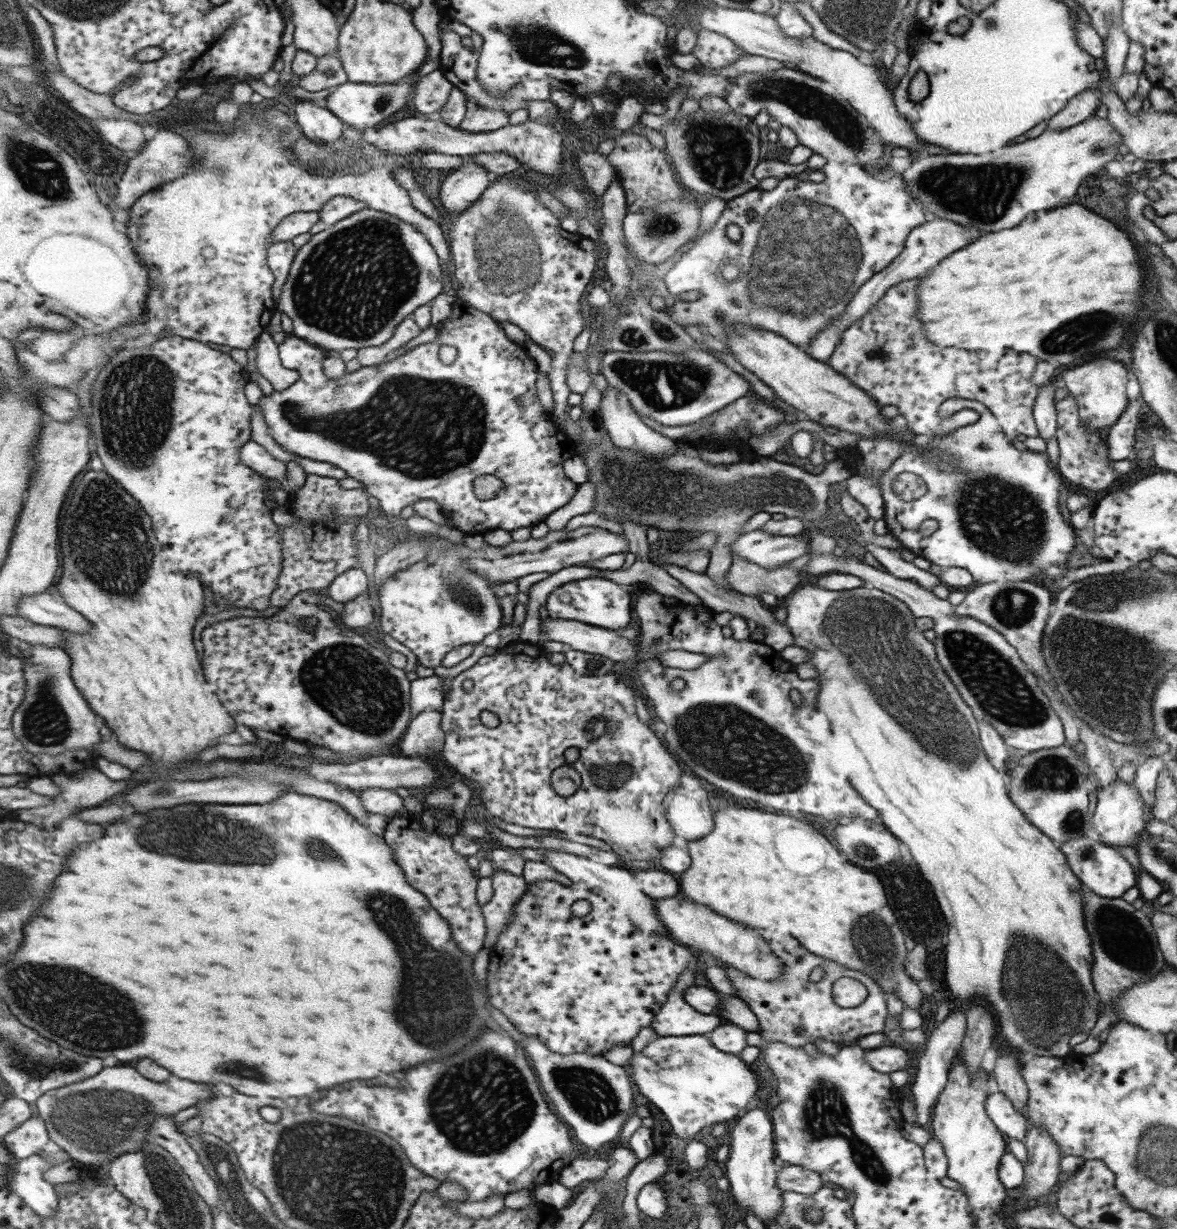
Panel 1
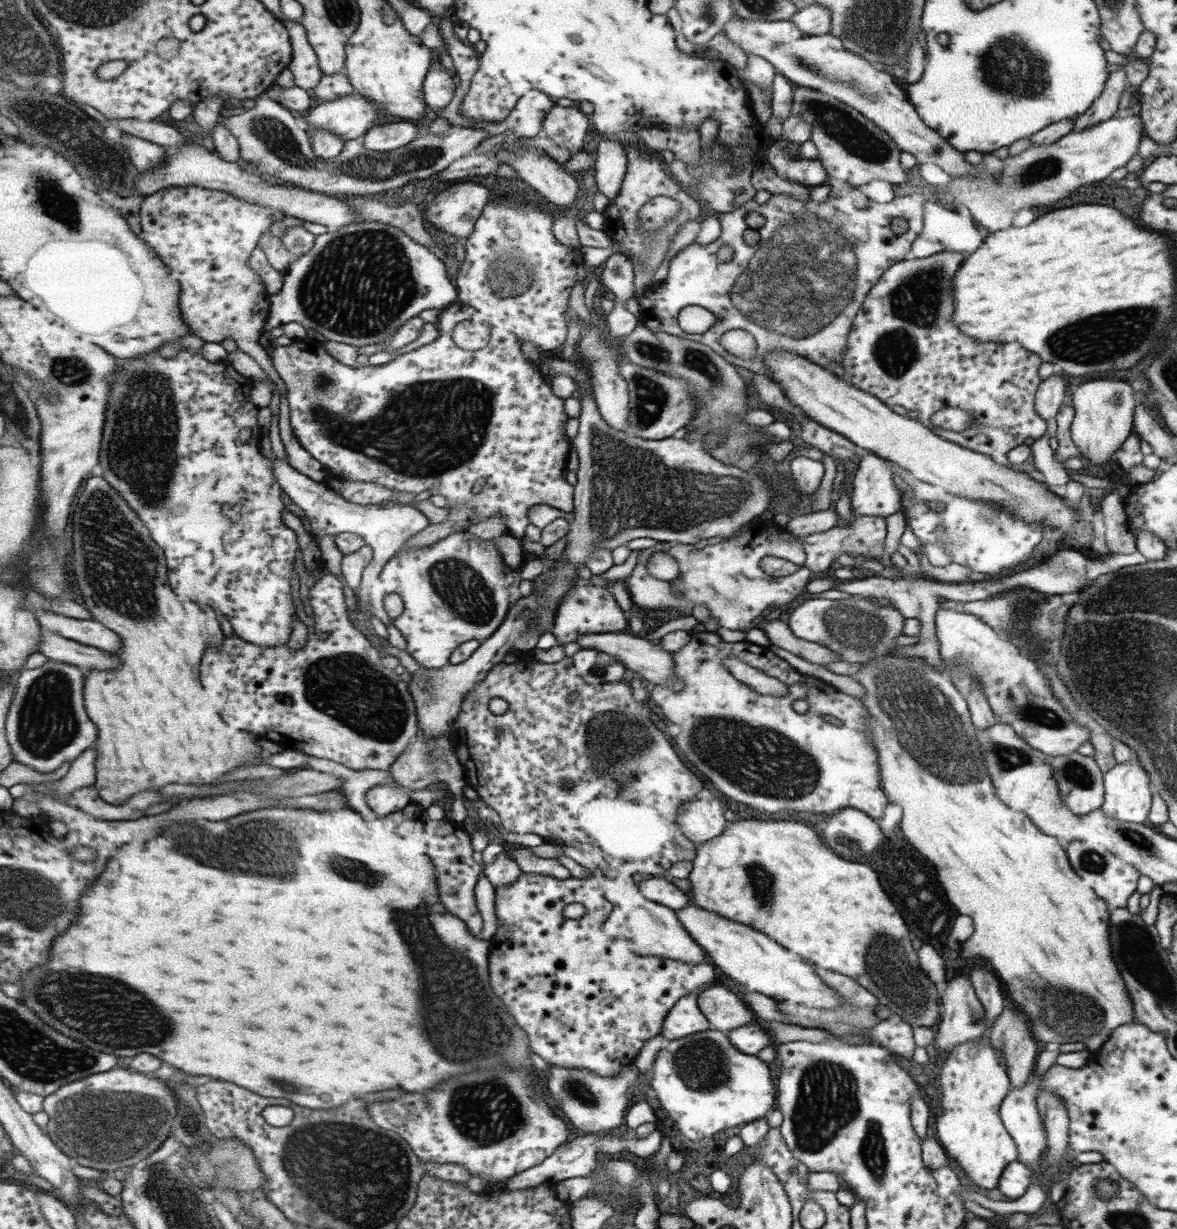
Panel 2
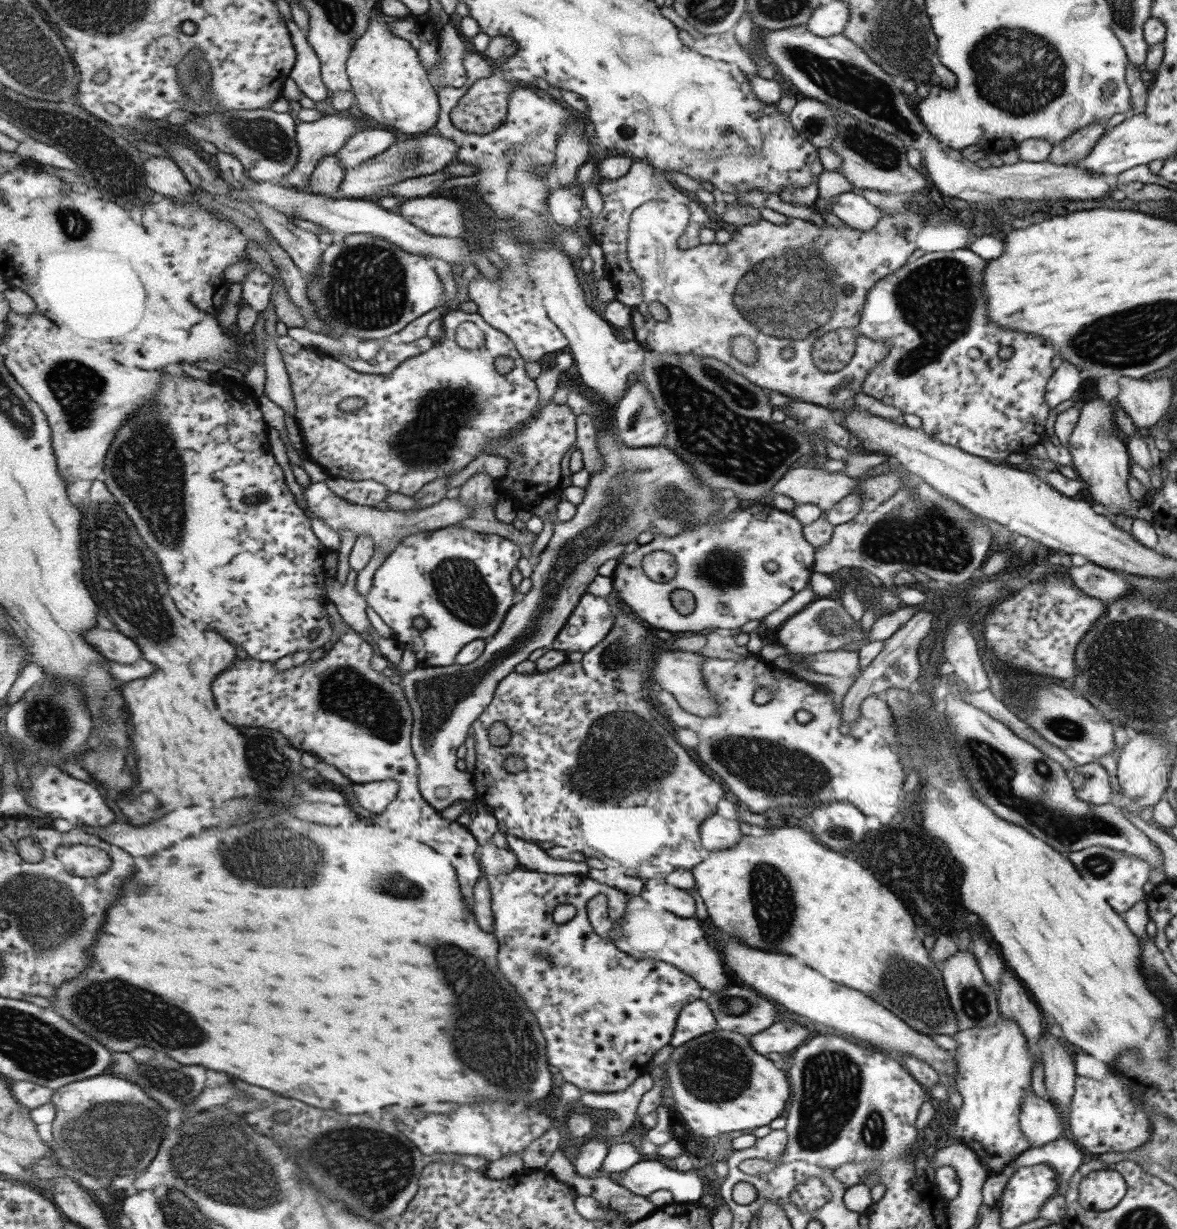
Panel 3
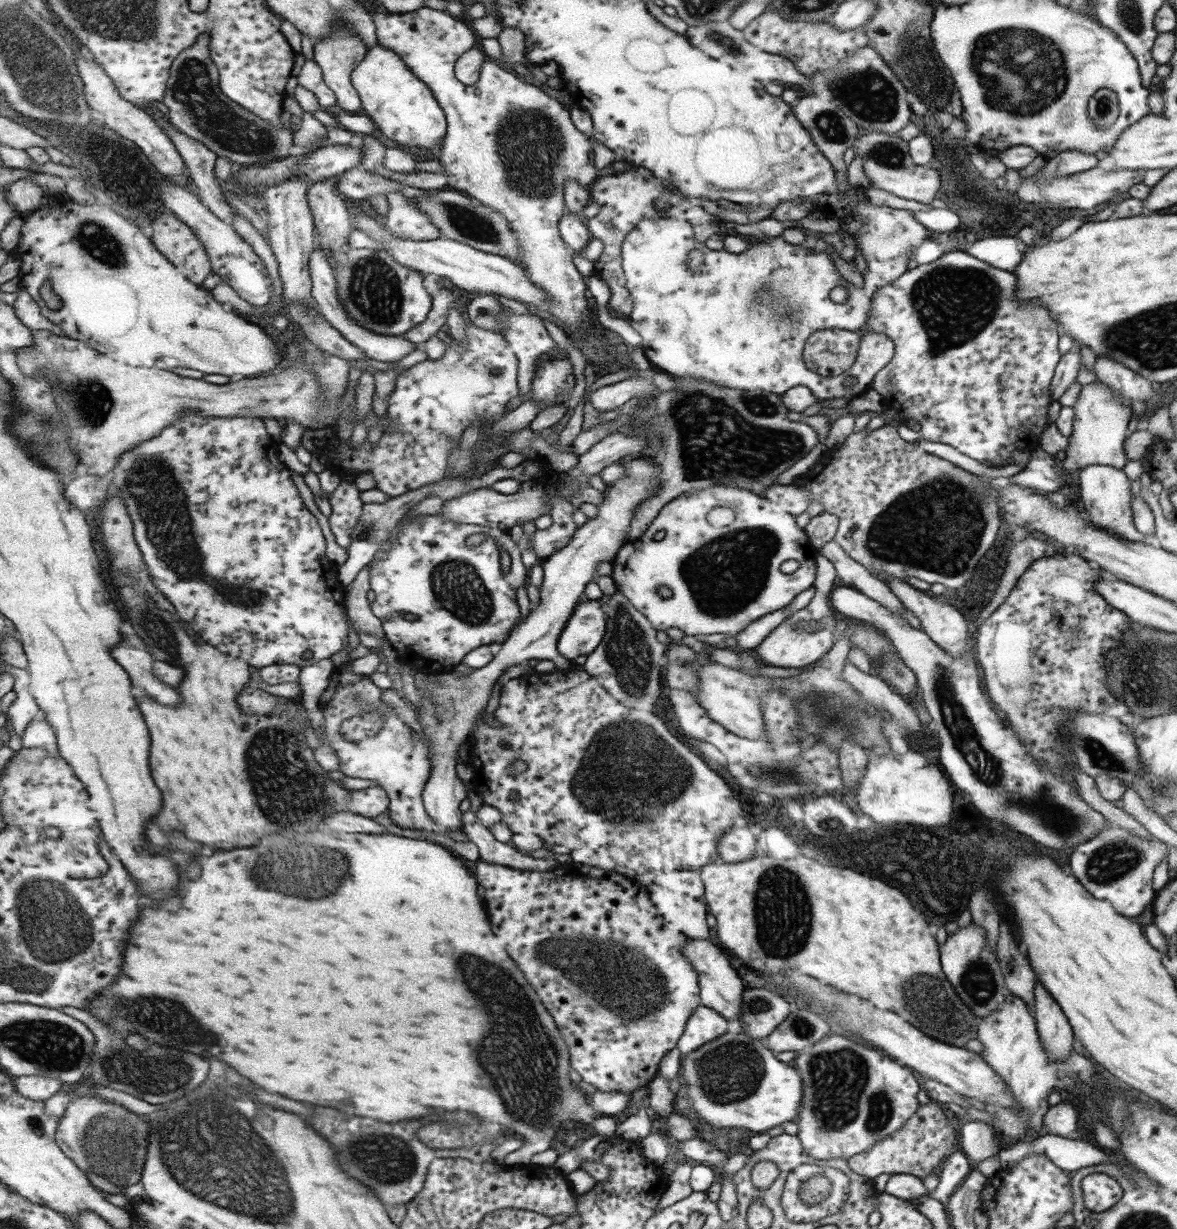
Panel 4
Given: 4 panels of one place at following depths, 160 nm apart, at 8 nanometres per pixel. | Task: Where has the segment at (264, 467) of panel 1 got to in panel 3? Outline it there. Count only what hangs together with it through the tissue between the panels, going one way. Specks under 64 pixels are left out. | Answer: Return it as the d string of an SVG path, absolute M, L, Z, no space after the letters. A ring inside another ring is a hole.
M311 482L301 489L307 501L308 510L314 513L317 519L324 521L333 531L349 529L355 532L358 538L363 537L363 535L373 538L376 552L394 550L407 536L445 529L473 516L473 511L469 509L469 506L463 505L458 497L452 500L441 500L438 504L431 506L431 508L425 508L425 510L403 510L403 512L399 512L399 510L391 510L391 508L379 510L374 506L351 504L350 501L347 502L346 499L337 496L325 482Z

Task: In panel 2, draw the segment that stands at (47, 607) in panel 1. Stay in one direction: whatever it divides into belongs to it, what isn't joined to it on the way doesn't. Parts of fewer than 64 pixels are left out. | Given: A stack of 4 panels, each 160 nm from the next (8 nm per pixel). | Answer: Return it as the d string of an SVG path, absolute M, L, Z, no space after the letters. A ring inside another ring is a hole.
M52 611L40 612L42 615L37 619L45 631L66 636L70 638L69 640L107 650L113 654L123 648L121 636L97 620L71 618Z

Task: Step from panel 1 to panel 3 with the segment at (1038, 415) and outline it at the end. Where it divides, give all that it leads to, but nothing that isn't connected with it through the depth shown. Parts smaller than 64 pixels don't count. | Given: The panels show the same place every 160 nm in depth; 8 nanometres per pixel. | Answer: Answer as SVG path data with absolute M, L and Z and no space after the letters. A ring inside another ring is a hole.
M1062 361L1053 369L1044 388L1044 399L1049 408L1055 408L1061 402L1069 400L1083 389L1079 379L1079 370L1075 365Z

